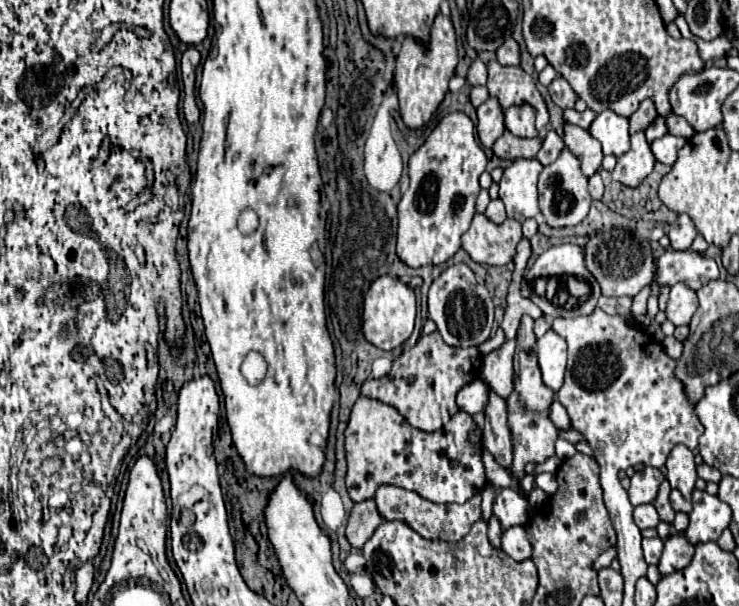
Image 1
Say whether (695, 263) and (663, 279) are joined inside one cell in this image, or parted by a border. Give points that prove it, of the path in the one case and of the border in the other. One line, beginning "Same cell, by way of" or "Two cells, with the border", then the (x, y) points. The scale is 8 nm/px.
Same cell, by way of (679, 277)

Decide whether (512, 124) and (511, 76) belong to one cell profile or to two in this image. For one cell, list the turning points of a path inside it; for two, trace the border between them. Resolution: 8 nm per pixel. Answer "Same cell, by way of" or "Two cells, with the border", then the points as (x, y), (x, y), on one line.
Two cells, with the border (504, 111), (512, 105), (528, 102), (532, 107), (536, 108), (535, 127), (540, 133)

